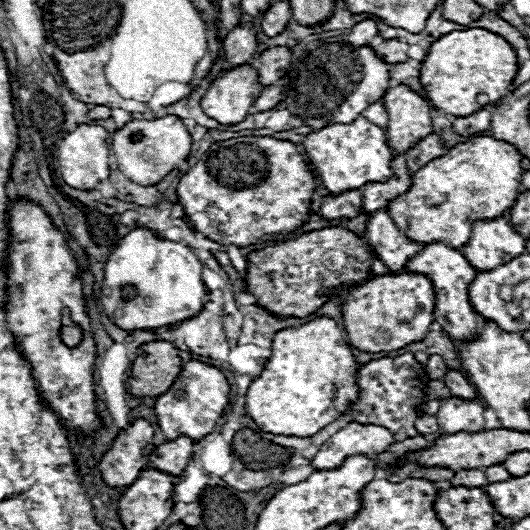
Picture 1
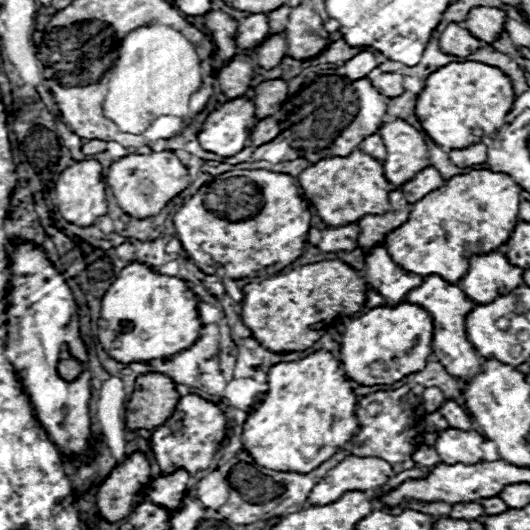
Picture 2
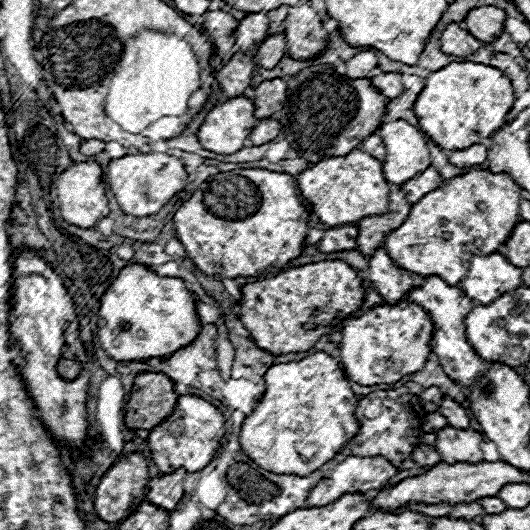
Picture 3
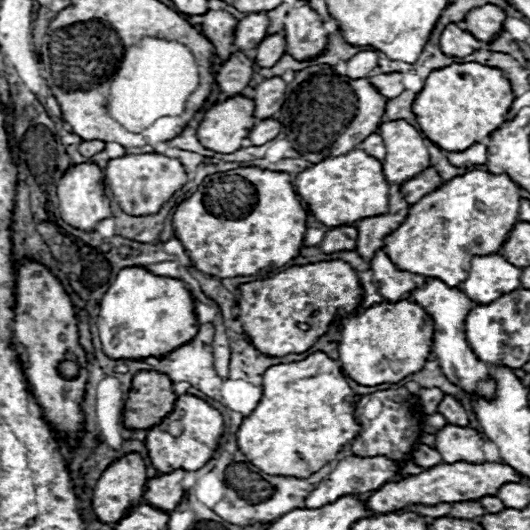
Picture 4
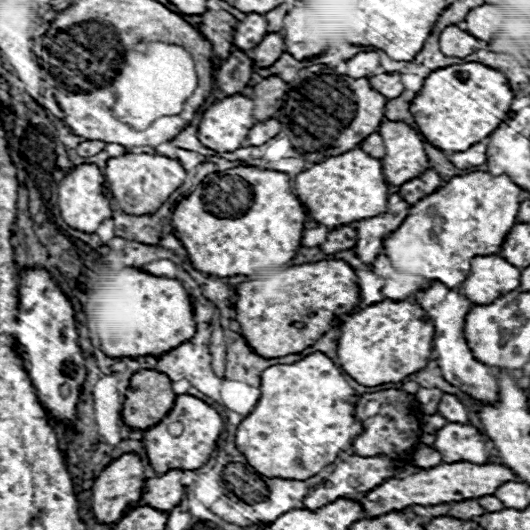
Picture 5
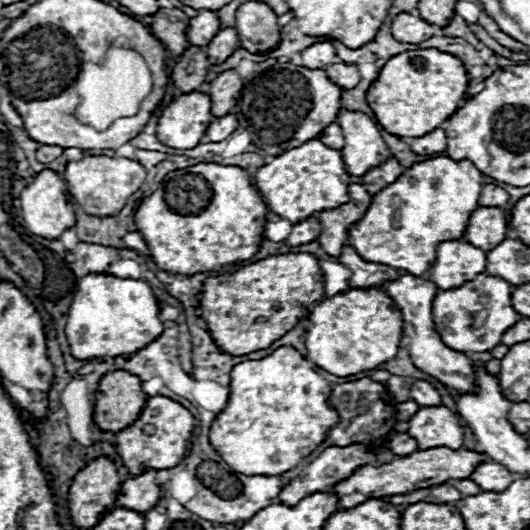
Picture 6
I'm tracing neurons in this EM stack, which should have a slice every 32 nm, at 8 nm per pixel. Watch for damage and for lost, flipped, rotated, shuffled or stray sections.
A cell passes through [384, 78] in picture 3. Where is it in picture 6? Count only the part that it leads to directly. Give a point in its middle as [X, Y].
[346, 76]

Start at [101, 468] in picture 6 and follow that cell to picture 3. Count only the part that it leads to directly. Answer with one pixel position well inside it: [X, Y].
[123, 488]

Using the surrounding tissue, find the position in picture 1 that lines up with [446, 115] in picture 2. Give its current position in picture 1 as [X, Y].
[449, 83]

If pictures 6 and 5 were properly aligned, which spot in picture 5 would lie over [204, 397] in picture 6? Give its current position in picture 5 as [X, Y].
[231, 399]

